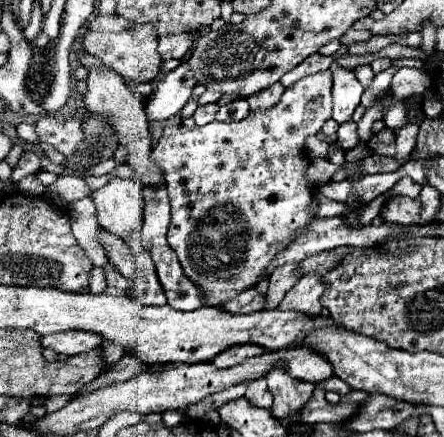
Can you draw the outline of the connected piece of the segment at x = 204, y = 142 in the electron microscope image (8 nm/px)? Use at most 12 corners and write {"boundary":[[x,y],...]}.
{"boundary":[[327,69],[151,151],[167,241],[207,305],[313,217]]}

